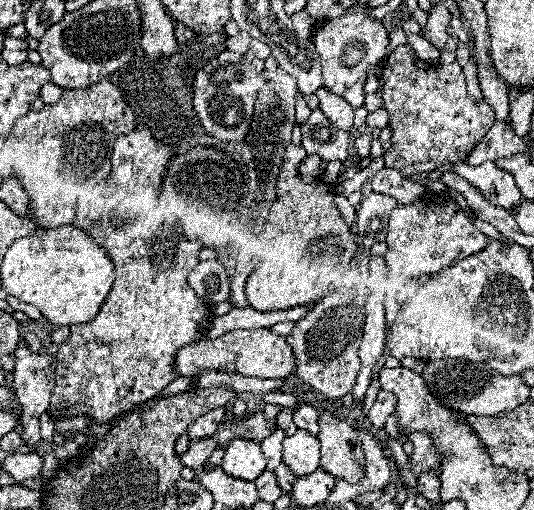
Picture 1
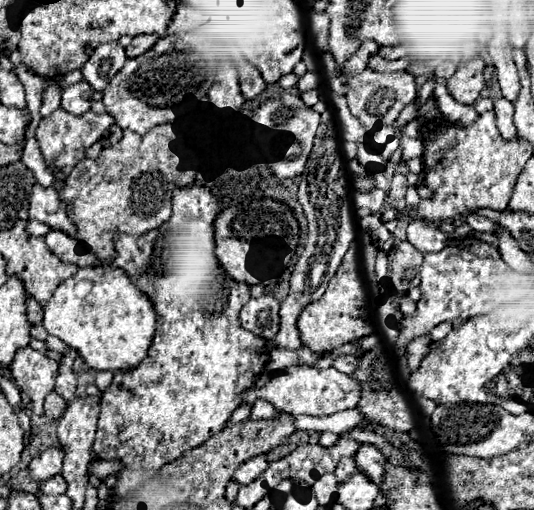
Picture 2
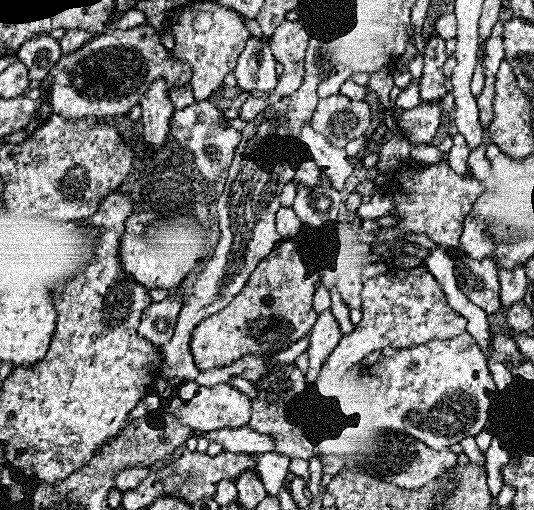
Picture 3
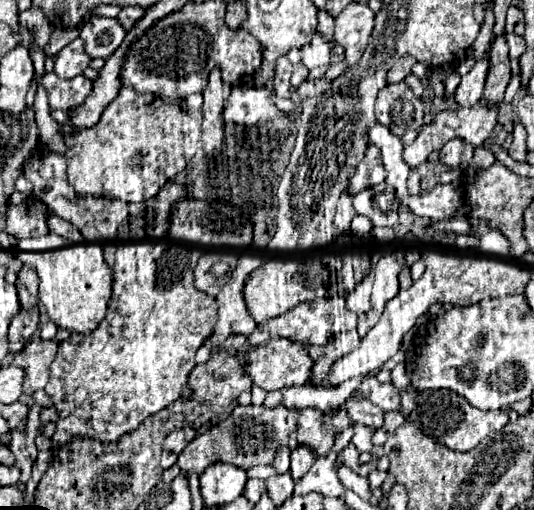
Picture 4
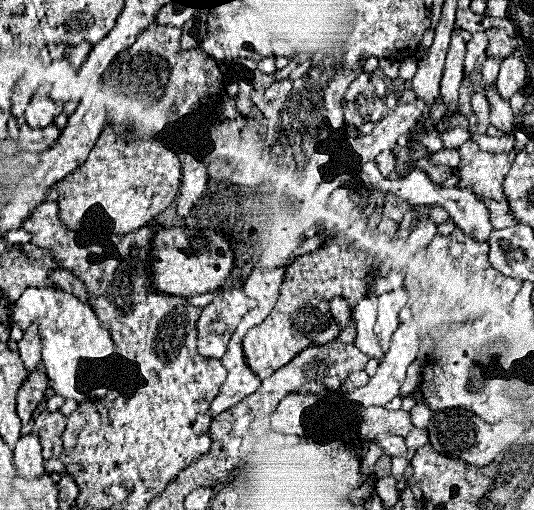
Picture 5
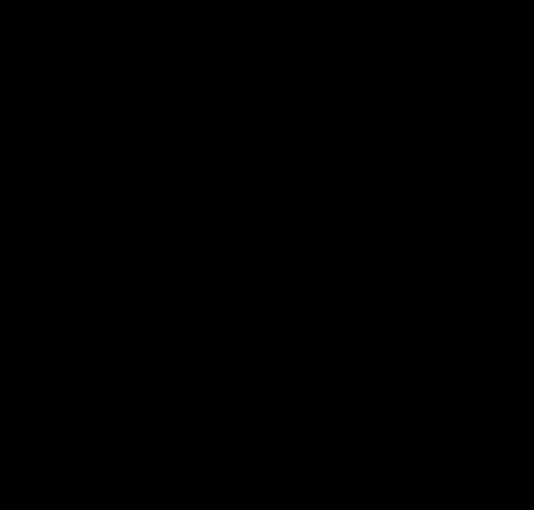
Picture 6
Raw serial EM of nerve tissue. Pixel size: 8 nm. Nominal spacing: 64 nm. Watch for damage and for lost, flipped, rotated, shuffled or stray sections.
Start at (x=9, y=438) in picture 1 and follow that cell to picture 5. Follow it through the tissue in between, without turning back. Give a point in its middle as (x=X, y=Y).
(x=41, y=495)

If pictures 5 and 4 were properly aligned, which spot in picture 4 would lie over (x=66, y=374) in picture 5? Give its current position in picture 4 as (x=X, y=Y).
(x=59, y=307)

